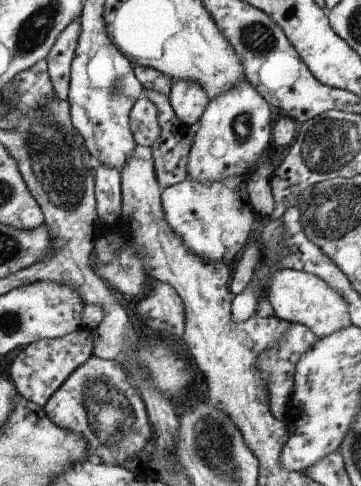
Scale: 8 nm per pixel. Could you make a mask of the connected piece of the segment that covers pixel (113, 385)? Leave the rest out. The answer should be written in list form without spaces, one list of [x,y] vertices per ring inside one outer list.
[[[93,355],[70,374],[44,404],[43,410],[57,426],[86,438],[92,459],[106,465],[121,466],[122,462],[141,454],[148,440],[152,439],[144,402],[128,380],[125,368],[118,361]]]

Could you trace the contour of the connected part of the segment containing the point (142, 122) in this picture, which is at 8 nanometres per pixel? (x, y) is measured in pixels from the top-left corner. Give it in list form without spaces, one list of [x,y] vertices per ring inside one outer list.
[[[144,96],[138,98],[129,115],[129,124],[137,145],[152,148],[152,144],[158,140],[160,126],[157,117],[156,106]]]

